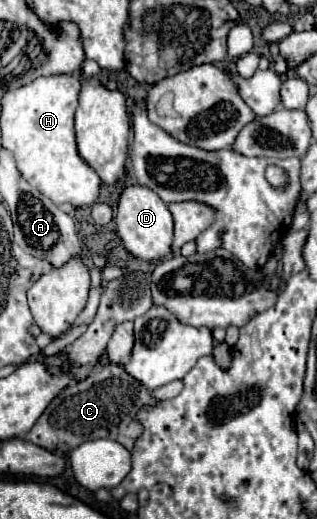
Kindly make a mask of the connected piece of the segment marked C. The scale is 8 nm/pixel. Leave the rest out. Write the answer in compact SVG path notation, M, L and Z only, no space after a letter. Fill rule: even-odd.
M100 365L86 377L86 381L74 383L66 387L58 397L52 399L50 407L40 415L34 423L26 441L44 447L48 451L62 451L70 453L78 445L90 439L114 439L122 443L128 451L134 447L138 437L142 435L144 427L136 419L138 411L144 405L158 405L160 401L152 397L150 389L146 389L140 381L136 381L124 367L120 365ZM64 391L66 391L66 405L64 405Z

